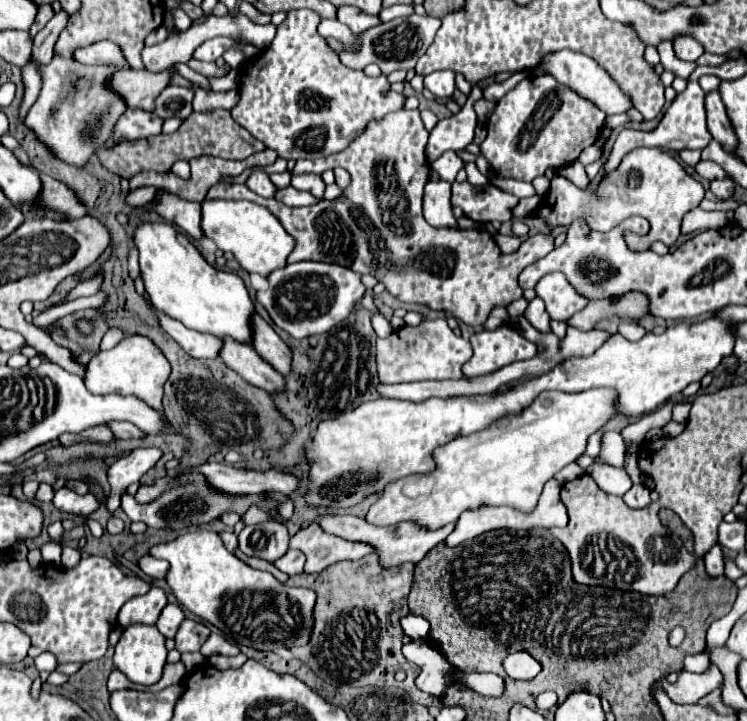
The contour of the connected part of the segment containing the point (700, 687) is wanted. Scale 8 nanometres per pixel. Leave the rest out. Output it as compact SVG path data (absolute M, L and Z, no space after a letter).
M711 662L709 668L701 674L697 672L681 672L679 680L675 684L669 684L665 678L660 678L651 686L651 695L654 697L654 690L661 686L667 690L669 698L679 704L697 704L699 698L707 696L709 692L721 688L723 674L721 670Z

